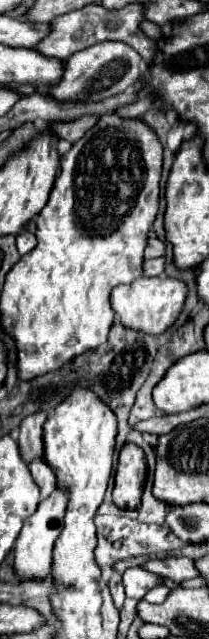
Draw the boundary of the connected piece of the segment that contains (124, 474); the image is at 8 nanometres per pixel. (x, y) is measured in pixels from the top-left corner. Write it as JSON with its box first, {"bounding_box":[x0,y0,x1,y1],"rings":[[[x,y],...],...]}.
{"bounding_box":[113,443,147,509],"rings":[[[129,443],[119,453],[113,503],[119,509],[137,509],[141,505],[143,483],[147,475],[147,461],[141,447]]]}

